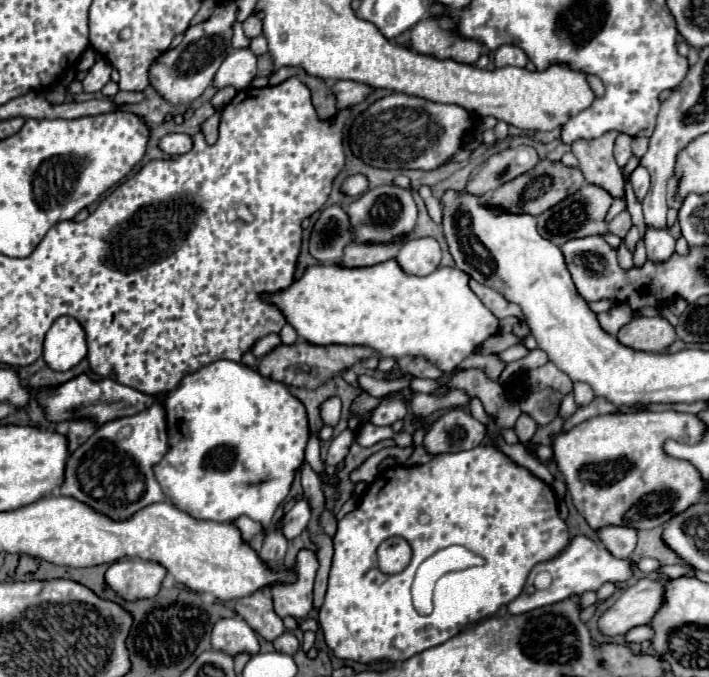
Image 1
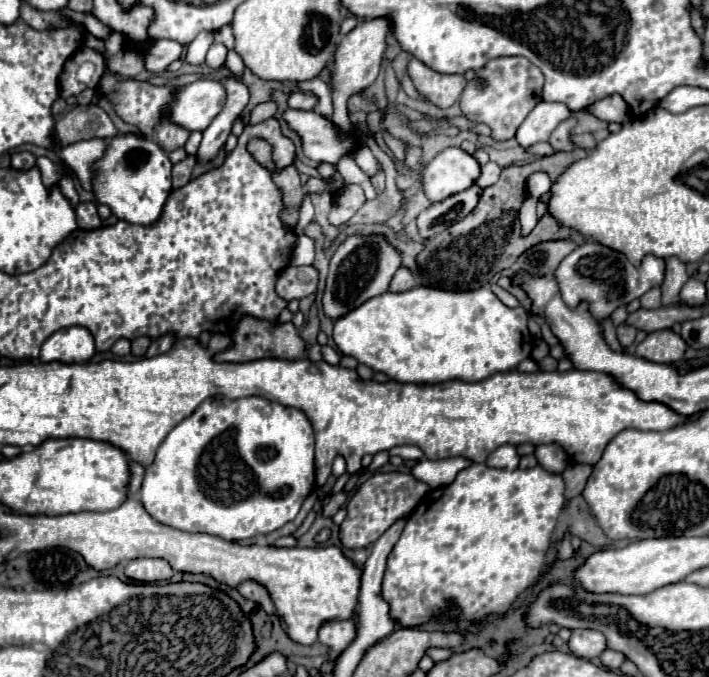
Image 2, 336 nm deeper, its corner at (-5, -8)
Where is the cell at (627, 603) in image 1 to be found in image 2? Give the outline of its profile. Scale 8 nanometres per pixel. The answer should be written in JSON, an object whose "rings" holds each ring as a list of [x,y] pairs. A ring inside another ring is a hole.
{"rings":[[[573,630],[567,644],[575,656],[585,660],[597,658],[607,648],[603,634],[597,630]]]}

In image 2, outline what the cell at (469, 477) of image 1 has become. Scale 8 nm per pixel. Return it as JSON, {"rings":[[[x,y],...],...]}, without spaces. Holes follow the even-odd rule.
{"rings":[[[471,464],[469,468],[465,468],[453,484],[437,488],[433,492],[429,492],[421,504],[413,510],[413,514],[407,518],[407,524],[403,528],[403,534],[399,538],[399,542],[393,546],[389,558],[387,558],[387,572],[383,578],[383,598],[387,598],[389,606],[391,606],[391,616],[393,620],[399,620],[403,626],[419,626],[431,618],[435,618],[439,612],[443,612],[447,608],[447,604],[457,604],[461,608],[461,620],[459,626],[463,630],[477,630],[477,626],[473,626],[473,620],[481,620],[483,616],[493,616],[493,614],[503,614],[517,598],[517,594],[521,594],[527,586],[533,584],[533,580],[539,576],[539,572],[545,566],[545,552],[551,540],[551,532],[555,528],[555,522],[559,518],[559,512],[563,508],[563,478],[561,476],[553,476],[547,470],[543,470],[541,466],[529,468],[529,470],[497,470],[497,468],[487,468],[485,464]]]}

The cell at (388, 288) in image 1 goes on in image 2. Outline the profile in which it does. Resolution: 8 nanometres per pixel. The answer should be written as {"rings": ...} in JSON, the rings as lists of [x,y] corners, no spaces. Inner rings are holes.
{"rings":[[[413,288],[407,292],[385,292],[381,296],[375,296],[371,300],[367,300],[365,304],[361,304],[359,308],[355,308],[353,312],[349,312],[347,316],[339,318],[335,322],[335,330],[333,330],[333,340],[337,344],[337,348],[341,350],[341,354],[345,356],[353,356],[357,362],[373,368],[375,372],[383,372],[385,376],[389,376],[395,382],[403,382],[403,384],[439,384],[439,382],[447,382],[447,380],[465,380],[465,382],[479,382],[487,376],[493,376],[497,372],[509,372],[515,370],[519,366],[521,360],[525,360],[527,356],[531,356],[533,350],[533,336],[529,334],[527,328],[527,312],[517,306],[517,308],[507,308],[489,288],[479,288],[479,290],[469,290],[469,292],[447,292],[447,290],[437,290],[437,288]]]}

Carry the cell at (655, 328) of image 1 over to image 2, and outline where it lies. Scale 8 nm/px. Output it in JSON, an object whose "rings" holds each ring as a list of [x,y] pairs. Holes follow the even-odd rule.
{"rings":[[[659,330],[647,334],[647,338],[635,348],[635,356],[655,364],[673,364],[685,356],[687,344],[673,330]]]}

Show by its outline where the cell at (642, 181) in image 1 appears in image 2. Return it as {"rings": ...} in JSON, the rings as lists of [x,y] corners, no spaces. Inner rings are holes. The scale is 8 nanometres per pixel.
{"rings":[[[585,242],[583,246],[575,248],[555,270],[555,280],[561,290],[561,298],[569,308],[577,308],[581,302],[587,302],[589,314],[603,322],[617,310],[619,306],[627,306],[631,300],[641,298],[651,286],[661,286],[665,278],[665,262],[655,256],[645,256],[643,264],[635,268],[627,258],[611,248],[601,244]]]}

